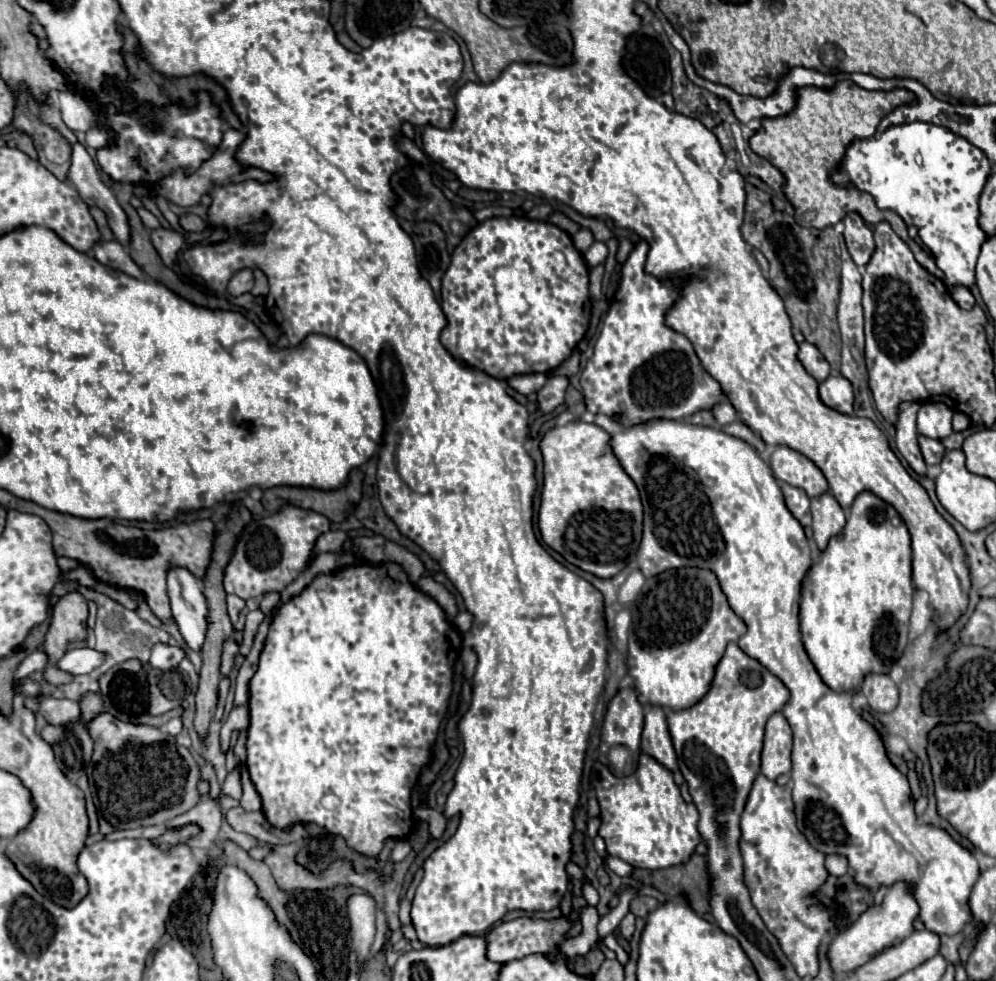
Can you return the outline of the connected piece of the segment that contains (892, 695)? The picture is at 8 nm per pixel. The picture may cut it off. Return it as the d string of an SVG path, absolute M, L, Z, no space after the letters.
M867 674L861 682L861 692L877 712L891 712L899 702L897 684L887 674Z

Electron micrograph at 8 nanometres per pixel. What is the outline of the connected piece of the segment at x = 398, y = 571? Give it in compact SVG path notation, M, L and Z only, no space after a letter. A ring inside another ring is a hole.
M381 562L381 564L377 564L377 566L371 566L371 564L351 564L351 566L345 566L345 568L339 568L339 570L331 572L331 574L317 574L317 576L313 578L313 582L311 582L301 594L297 594L297 596L293 596L289 602L281 604L281 606L277 608L275 616L271 618L269 634L267 634L265 646L263 646L261 656L259 656L257 672L255 672L253 678L249 680L249 730L247 730L247 762L245 762L245 764L247 764L249 776L251 776L251 780L253 780L255 788L257 788L257 792L259 792L259 796L261 796L261 802L263 802L263 808L261 808L261 810L263 810L265 818L267 818L275 828L285 830L285 832L291 830L291 826L297 824L297 822L313 822L313 824L317 824L319 828L323 828L325 832L333 832L333 834L343 836L343 840L347 842L347 846L353 848L355 852L363 854L363 856L379 856L381 850L383 850L385 840L389 840L389 838L407 838L407 834L411 834L411 832L413 832L413 826L415 826L413 810L411 810L411 792L413 792L413 786L417 784L417 780L419 780L423 768L425 768L425 766L431 762L431 758L433 758L433 744L435 744L435 740L437 740L439 726L441 726L441 722L443 722L443 718L445 718L445 714L447 714L447 710L449 710L449 698L451 698L451 690L453 690L453 666L455 666L455 662L457 662L457 658L459 658L459 654L461 654L461 646L463 646L461 632L459 632L451 622L447 622L445 610L443 610L431 596L427 596L425 592L417 590L415 584L409 580L407 572L405 572L399 564L395 564L395 562ZM327 796L337 798L337 806L333 806L333 808L323 806L323 802L325 802Z

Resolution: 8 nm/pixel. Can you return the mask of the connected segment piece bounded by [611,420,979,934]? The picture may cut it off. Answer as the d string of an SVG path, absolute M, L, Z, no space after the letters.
M653 420L653 424L627 428L621 434L613 434L611 444L623 470L641 492L645 522L643 540L637 550L639 570L647 578L657 576L667 568L681 566L713 570L731 608L747 624L747 632L739 638L739 648L759 660L791 692L791 698L781 712L793 730L791 780L799 832L803 832L807 842L821 854L845 856L855 884L871 892L877 892L881 886L891 888L895 882L905 882L919 904L917 920L923 922L929 932L961 932L963 926L971 922L967 902L971 888L979 878L979 864L975 856L947 830L917 822L907 776L903 776L887 758L877 728L851 706L855 692L831 690L823 684L811 664L799 634L799 592L801 580L811 568L809 544L803 526L787 510L769 464L763 462L755 448L749 448L743 440L717 428L693 426L679 420Z

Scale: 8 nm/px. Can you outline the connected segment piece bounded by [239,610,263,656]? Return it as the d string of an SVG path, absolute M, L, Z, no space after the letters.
M255 610L255 612L249 612L247 614L247 620L245 620L245 632L243 632L243 642L239 646L239 654L241 656L247 656L249 650L251 650L251 644L253 644L253 638L255 638L255 632L259 628L259 624L263 622L263 612L261 610Z

